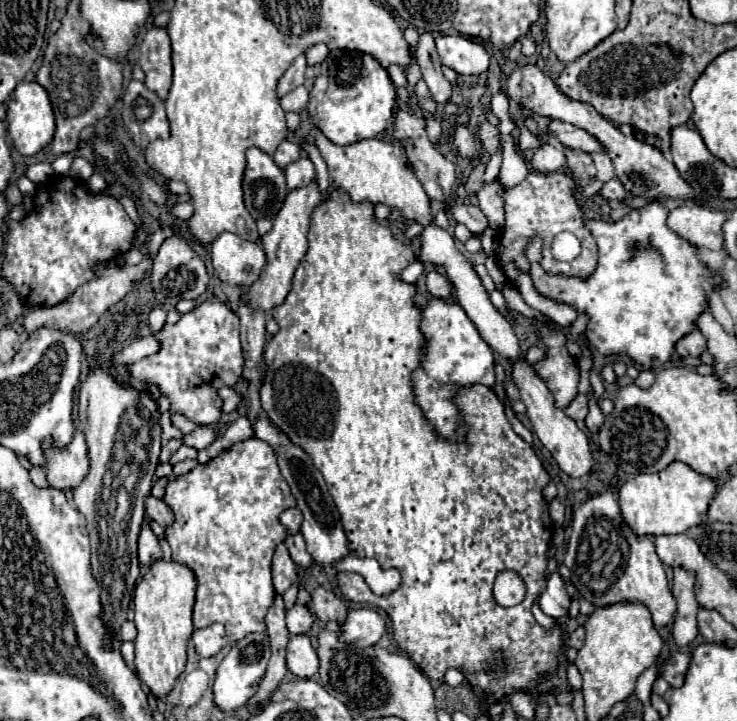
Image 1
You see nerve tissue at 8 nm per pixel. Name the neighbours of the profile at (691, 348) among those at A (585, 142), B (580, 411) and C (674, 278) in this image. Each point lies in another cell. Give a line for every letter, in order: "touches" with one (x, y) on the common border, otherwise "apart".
A: apart
B: apart
C: touches (681, 338)

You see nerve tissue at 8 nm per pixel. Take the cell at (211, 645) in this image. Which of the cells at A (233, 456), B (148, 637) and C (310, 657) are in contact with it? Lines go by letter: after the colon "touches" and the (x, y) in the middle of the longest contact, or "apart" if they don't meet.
A: touches (212, 624)
B: touches (191, 635)
C: apart

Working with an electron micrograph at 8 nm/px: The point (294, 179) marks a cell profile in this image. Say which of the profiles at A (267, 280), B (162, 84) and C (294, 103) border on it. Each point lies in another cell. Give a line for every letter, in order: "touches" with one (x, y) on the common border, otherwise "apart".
A: touches (302, 186)
B: apart
C: apart

